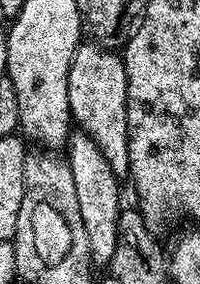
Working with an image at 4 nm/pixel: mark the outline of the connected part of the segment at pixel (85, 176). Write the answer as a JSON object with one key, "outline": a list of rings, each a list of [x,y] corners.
{"outline":[[[82,131],[72,132],[66,146],[65,156],[69,171],[73,171],[73,187],[77,190],[77,205],[81,207],[81,221],[85,223],[85,232],[89,234],[89,251],[96,266],[110,266],[117,251],[119,234],[119,185],[121,179],[109,165],[109,159],[101,153],[101,147],[93,143],[90,135]]]}

